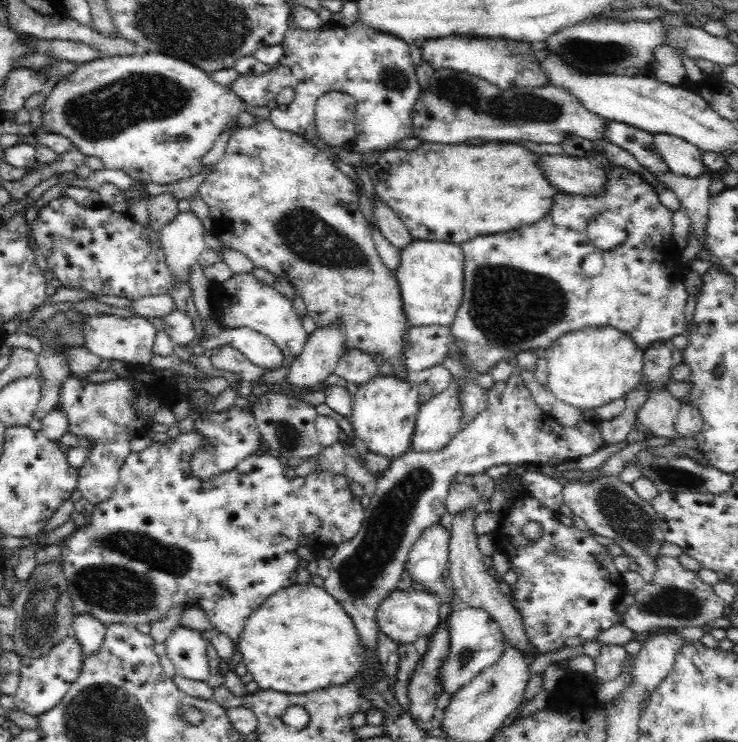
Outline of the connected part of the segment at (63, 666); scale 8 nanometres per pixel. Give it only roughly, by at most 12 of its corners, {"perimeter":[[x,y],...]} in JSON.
{"perimeter":[[71,634],[22,658],[14,709],[36,716],[62,700],[83,656]]}

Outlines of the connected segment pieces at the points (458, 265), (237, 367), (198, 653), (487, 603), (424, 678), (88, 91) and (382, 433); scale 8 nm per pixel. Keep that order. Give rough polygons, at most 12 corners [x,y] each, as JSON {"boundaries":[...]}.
{"boundaries":[[[412,239],[392,273],[407,326],[450,326],[459,245]],[[232,343],[210,358],[216,368],[249,383],[264,374]],[[177,626],[164,644],[177,675],[211,676],[208,641]],[[479,502],[453,516],[449,578],[461,600],[499,624],[530,665],[538,649],[478,549]],[[443,621],[409,679],[409,713],[429,723],[436,708],[438,666],[447,651]],[[162,52],[79,64],[43,127],[170,185],[240,127],[231,85]],[[378,374],[352,396],[357,442],[407,453],[421,406],[409,377]]]}

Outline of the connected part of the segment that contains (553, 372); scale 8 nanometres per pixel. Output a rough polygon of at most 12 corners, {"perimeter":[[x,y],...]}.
{"perimeter":[[611,326],[561,334],[545,387],[581,409],[640,385],[643,350]]}

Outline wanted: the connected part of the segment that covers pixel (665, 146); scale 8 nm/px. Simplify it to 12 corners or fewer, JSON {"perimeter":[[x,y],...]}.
{"perimeter":[[654,134],[672,174],[706,175],[702,151],[689,142]]}

